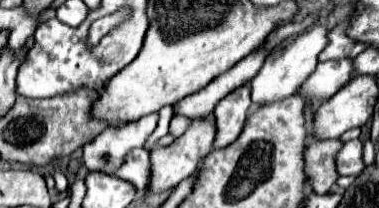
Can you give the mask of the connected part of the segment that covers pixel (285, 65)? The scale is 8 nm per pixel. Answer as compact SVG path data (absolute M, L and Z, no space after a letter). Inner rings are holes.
M316 22L308 30L304 30L300 36L296 36L292 44L286 44L278 50L270 52L266 56L264 66L260 68L260 72L250 82L254 108L268 104L268 102L282 100L282 98L298 92L298 86L302 84L302 80L306 80L306 76L310 76L310 72L314 72L314 66L318 64L318 54L326 48L328 42L330 42L328 40L328 28L324 24Z

